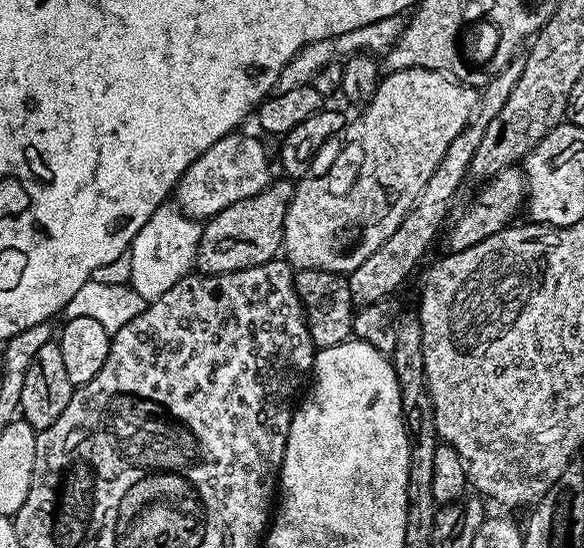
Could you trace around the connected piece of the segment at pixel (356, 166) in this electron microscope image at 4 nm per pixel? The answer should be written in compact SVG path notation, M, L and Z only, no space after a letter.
M407 68L388 72L376 88L374 98L363 105L360 117L345 127L343 139L352 140L336 156L336 161L321 176L309 174L292 189L292 201L286 210L282 252L297 269L317 268L347 274L358 270L374 250L378 250L398 230L402 218L414 206L430 174L438 170L442 154L462 134L478 107L478 92L473 85L462 84L433 68Z

